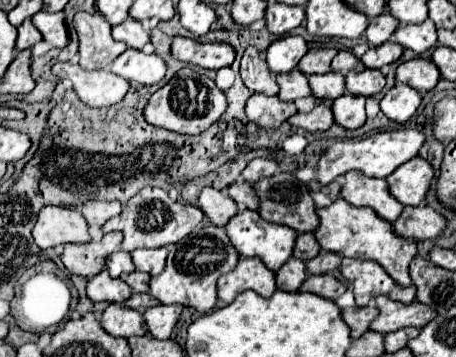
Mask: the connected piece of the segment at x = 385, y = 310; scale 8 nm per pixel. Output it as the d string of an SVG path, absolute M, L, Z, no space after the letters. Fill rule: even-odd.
M386 295L376 297L376 307L380 309L380 315L378 315L378 319L374 319L370 329L384 333L384 335L404 329L408 325L424 327L426 323L430 323L438 315L434 309L430 309L428 305L424 305L416 299L414 299L414 303L404 305L400 301L388 299Z

